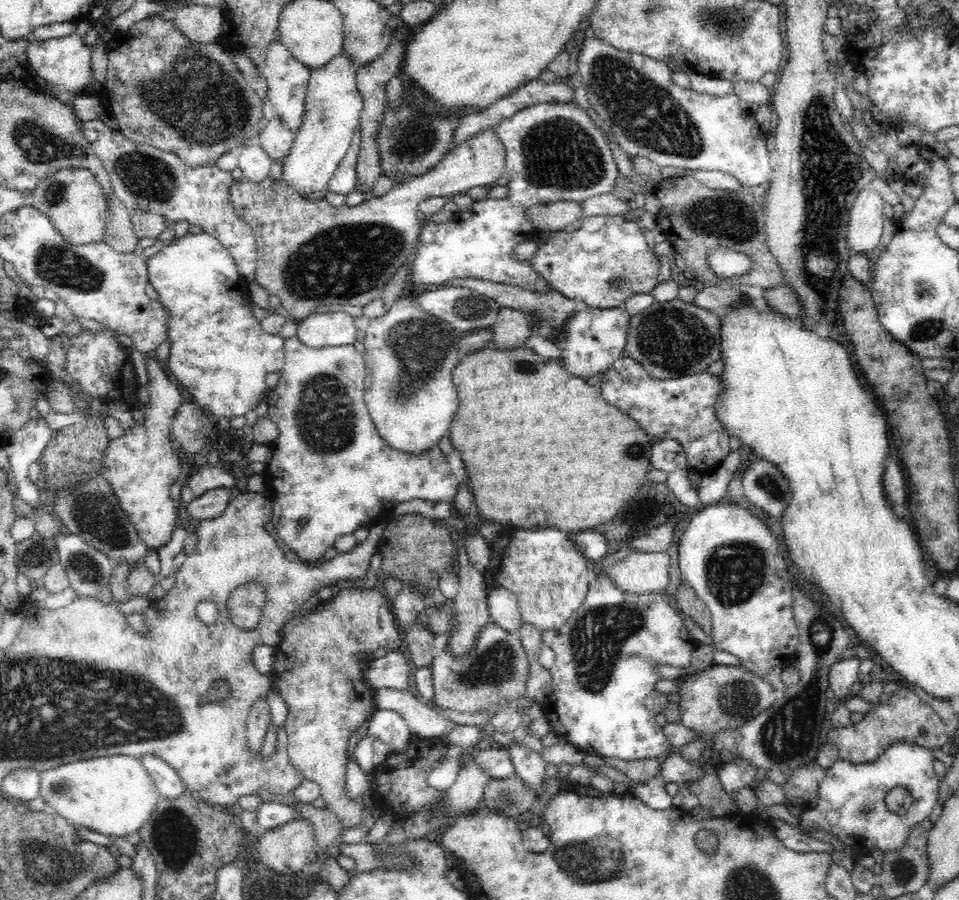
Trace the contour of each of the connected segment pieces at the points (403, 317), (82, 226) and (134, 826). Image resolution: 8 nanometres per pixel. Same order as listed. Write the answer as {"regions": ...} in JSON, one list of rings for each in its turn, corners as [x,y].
{"regions":[[[[413,293],[398,297],[382,316],[369,320],[362,354],[367,370],[364,400],[378,433],[390,447],[408,455],[422,455],[424,451],[438,445],[442,436],[448,435],[448,428],[458,408],[452,368],[459,363],[459,339],[459,334],[450,323],[418,307]]],[[[62,168],[40,180],[31,192],[32,206],[50,218],[70,244],[102,241],[107,227],[107,197],[94,173],[87,168]]],[[[104,756],[96,760],[80,760],[39,774],[40,797],[46,802],[48,810],[56,812],[78,828],[100,832],[106,836],[124,838],[127,834],[138,832],[161,798],[147,768],[134,756]]]]}

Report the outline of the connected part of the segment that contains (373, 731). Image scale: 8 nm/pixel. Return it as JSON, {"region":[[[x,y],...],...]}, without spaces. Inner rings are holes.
{"region":[[[376,709],[369,720],[367,732],[367,735],[376,736],[376,740],[388,744],[393,754],[406,750],[409,743],[405,735],[410,731],[404,718],[397,717],[395,712],[388,710]]]}

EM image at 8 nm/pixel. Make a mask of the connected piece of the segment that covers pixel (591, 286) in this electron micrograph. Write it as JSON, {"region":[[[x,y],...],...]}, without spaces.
{"region":[[[631,216],[583,217],[573,228],[556,231],[546,244],[538,246],[536,254],[528,262],[532,263],[532,270],[544,277],[550,288],[579,305],[601,309],[622,307],[630,296],[650,293],[659,283],[658,255],[650,251],[643,234],[644,229]]]}

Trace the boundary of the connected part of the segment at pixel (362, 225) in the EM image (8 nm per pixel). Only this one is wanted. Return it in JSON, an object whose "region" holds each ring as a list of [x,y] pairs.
{"region":[[[492,127],[471,136],[462,145],[445,154],[442,161],[424,174],[408,181],[398,182],[390,192],[380,197],[369,196],[356,206],[334,206],[324,199],[304,199],[300,193],[285,182],[274,182],[265,177],[260,182],[241,178],[231,184],[231,203],[244,222],[254,231],[256,239],[256,272],[253,280],[277,296],[286,312],[295,322],[310,316],[318,306],[362,306],[373,304],[380,298],[380,291],[394,276],[396,270],[414,254],[419,241],[422,224],[416,222],[417,204],[434,196],[449,196],[466,193],[474,187],[494,186],[505,172],[506,152],[504,144]]]}

